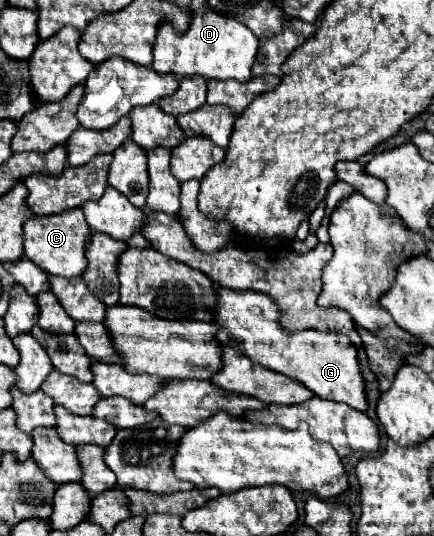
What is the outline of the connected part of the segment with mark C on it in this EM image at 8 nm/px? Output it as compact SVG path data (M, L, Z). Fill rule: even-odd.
M81 208L77 210L65 210L63 214L51 214L51 216L33 216L23 224L23 254L35 262L41 270L63 276L63 278L75 278L81 276L81 272L87 266L85 260L85 242L89 238L91 230L83 218Z

